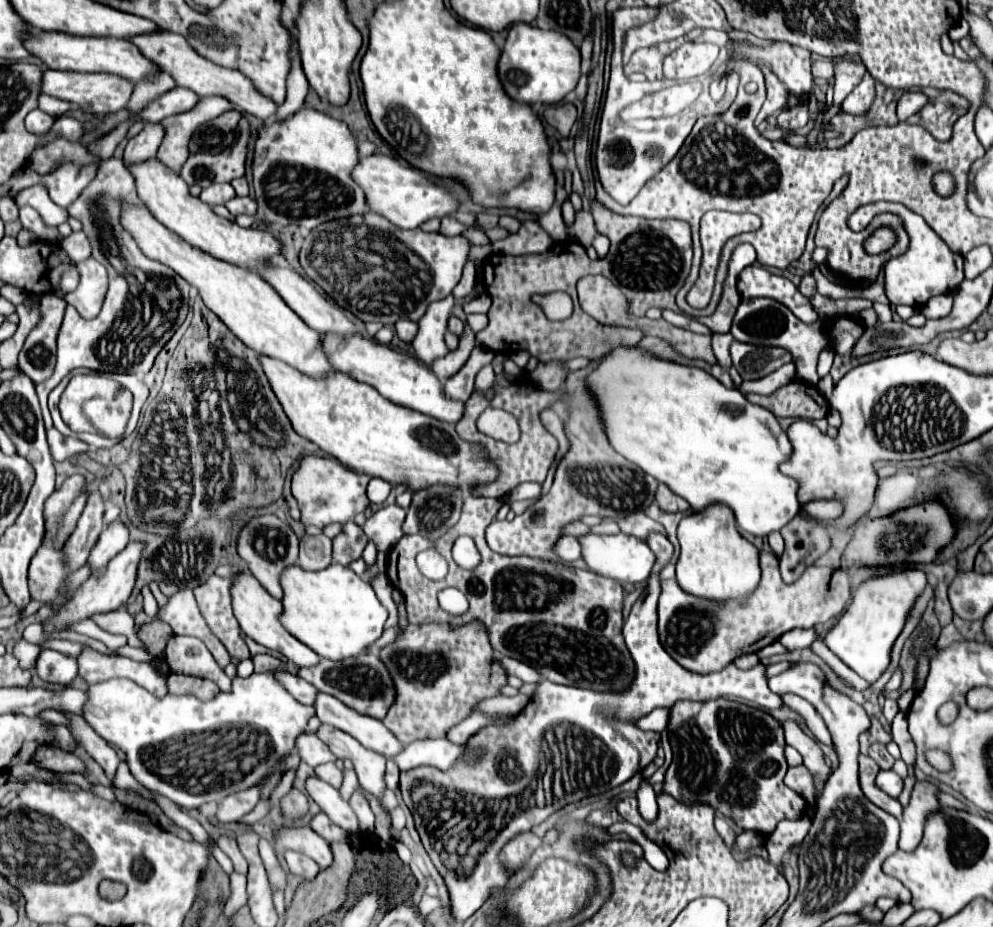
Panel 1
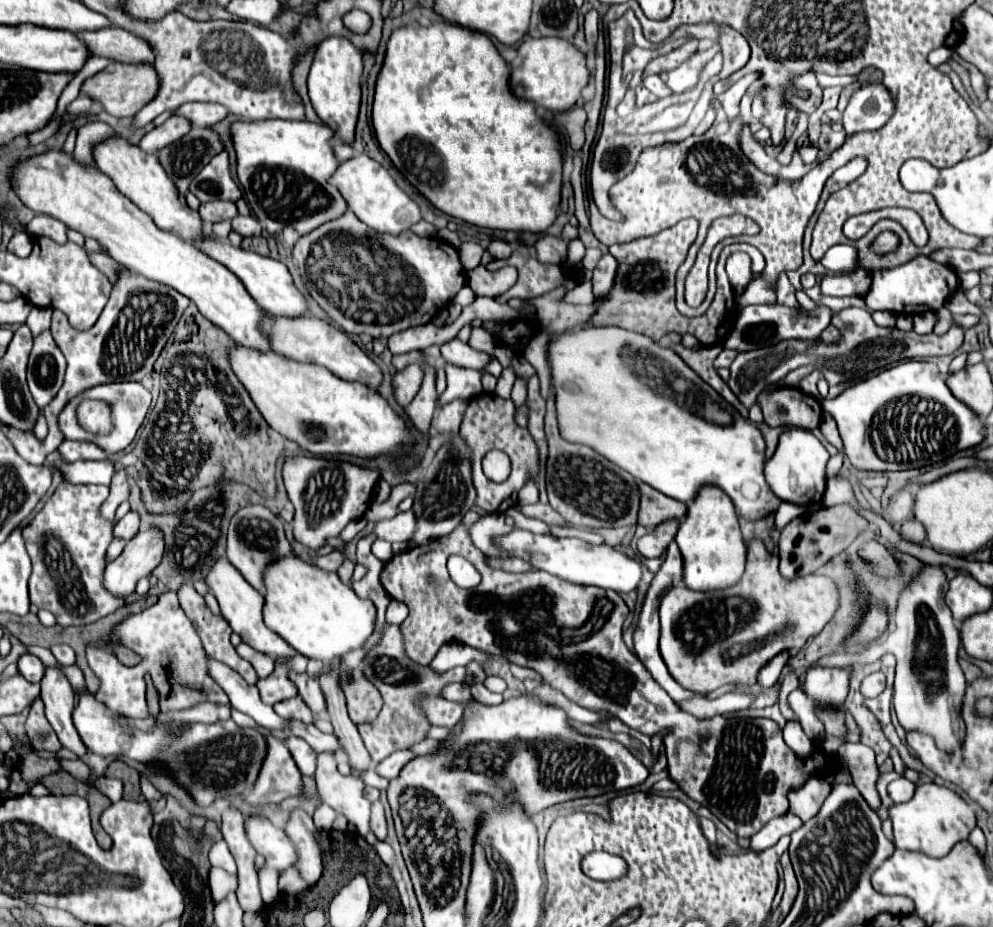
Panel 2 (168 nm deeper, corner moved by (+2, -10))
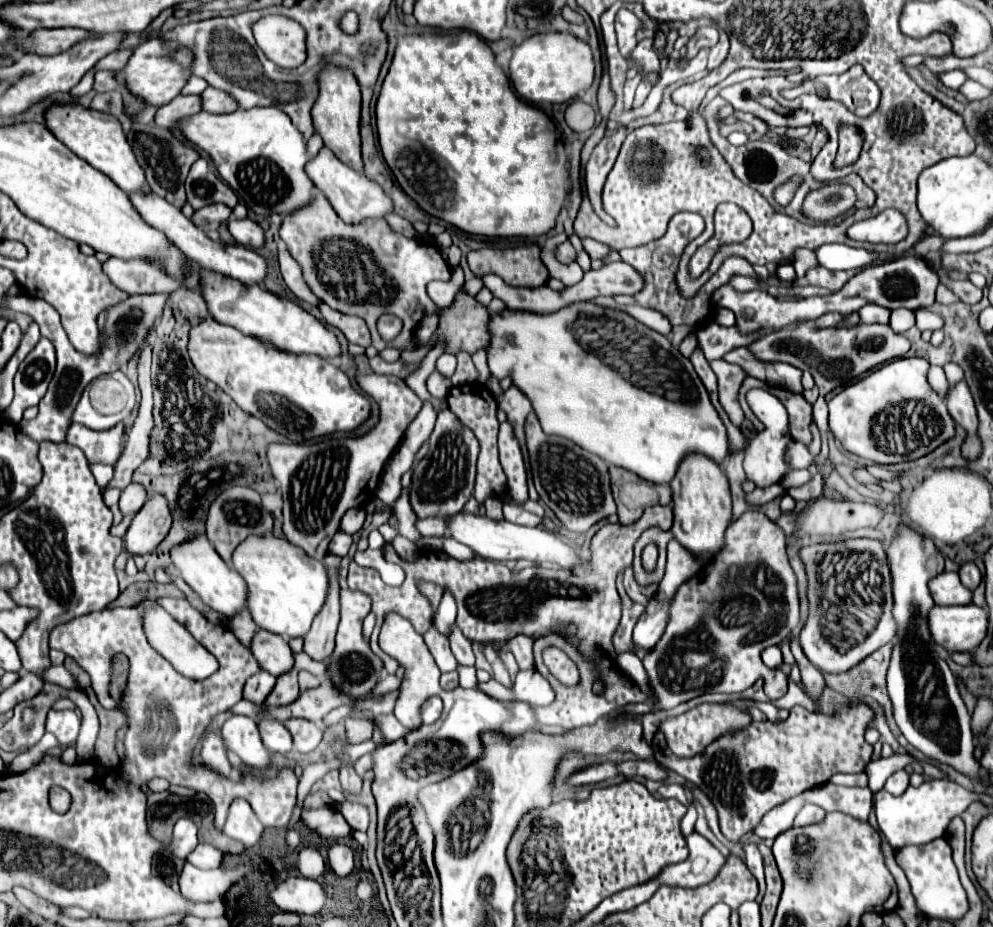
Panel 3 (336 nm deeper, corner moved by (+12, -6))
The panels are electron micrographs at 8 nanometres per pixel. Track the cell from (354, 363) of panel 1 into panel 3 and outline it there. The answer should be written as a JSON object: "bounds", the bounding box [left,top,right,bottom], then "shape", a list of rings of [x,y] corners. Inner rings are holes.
{"bounds":[202,270,340,358],"shape":[[[206,270],[202,276],[202,296],[210,308],[210,314],[220,324],[228,324],[244,332],[246,336],[254,336],[266,344],[274,344],[274,348],[290,352],[290,354],[314,354],[320,358],[340,358],[340,342],[320,320],[302,310],[296,302],[288,298],[278,298],[276,294],[260,288],[260,286],[244,286],[238,280],[230,280],[218,272]]]}

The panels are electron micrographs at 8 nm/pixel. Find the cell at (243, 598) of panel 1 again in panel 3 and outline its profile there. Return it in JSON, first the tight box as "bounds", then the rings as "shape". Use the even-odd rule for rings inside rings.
{"bounds":[172,536,248,618],"shape":[[[196,536],[194,540],[184,542],[178,548],[174,548],[172,562],[174,562],[174,568],[180,572],[180,576],[186,580],[186,584],[212,610],[220,612],[226,618],[232,618],[232,616],[238,616],[246,608],[246,600],[248,600],[246,582],[234,568],[230,568],[228,564],[222,564],[218,552],[214,552],[214,546],[206,540],[206,536]]]}

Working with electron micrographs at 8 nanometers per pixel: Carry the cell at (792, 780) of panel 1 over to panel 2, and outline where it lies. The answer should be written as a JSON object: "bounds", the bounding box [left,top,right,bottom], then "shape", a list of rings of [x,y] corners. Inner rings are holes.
{"bounds":[788,778,830,822],"shape":[[[810,778],[802,788],[788,794],[790,812],[796,814],[802,822],[808,822],[816,812],[820,812],[826,796],[830,794],[830,784],[822,778]]]}

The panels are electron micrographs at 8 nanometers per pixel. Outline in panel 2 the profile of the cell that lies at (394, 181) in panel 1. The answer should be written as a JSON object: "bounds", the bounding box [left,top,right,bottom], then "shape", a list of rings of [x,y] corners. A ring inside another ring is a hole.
{"bounds":[330,154,422,234],"shape":[[[358,154],[342,162],[336,168],[336,172],[330,176],[330,184],[338,188],[338,192],[346,200],[348,208],[356,214],[356,218],[376,232],[398,234],[402,230],[408,230],[412,224],[420,222],[422,218],[416,202],[404,190],[398,188],[398,184],[392,180],[386,168],[382,168],[376,160],[364,154]]]}

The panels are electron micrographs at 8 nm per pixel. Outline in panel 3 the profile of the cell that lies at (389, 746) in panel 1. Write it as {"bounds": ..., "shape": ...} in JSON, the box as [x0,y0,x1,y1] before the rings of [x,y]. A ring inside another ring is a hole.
{"bounds":[250,630,294,676],"shape":[[[258,630],[252,638],[250,650],[258,660],[260,668],[270,672],[272,676],[282,676],[294,668],[294,656],[288,642],[272,632]]]}

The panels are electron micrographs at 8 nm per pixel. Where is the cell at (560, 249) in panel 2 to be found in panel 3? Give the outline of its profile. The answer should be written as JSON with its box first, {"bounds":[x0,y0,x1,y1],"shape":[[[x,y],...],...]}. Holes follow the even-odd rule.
{"bounds":[554,240,576,264],"shape":[[[566,240],[564,244],[556,246],[554,256],[556,256],[556,260],[558,260],[558,262],[562,262],[562,264],[570,264],[570,262],[574,262],[574,258],[576,258],[576,250],[574,250],[574,248],[572,248],[572,244]]]}

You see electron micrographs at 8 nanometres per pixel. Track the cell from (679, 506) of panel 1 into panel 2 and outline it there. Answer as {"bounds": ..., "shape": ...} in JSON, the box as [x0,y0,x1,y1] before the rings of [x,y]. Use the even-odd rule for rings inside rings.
{"bounds":[638,482,686,530],"shape":[[[640,482],[640,510],[638,510],[638,524],[646,530],[652,530],[656,524],[668,520],[668,518],[684,518],[686,516],[686,504],[678,502],[670,496],[664,496],[662,492],[654,490],[652,486]]]}

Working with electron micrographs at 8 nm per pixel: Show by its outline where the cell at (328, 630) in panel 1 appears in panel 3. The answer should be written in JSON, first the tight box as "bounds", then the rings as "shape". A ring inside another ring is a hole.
{"bounds":[234,536,328,638],"shape":[[[250,536],[234,550],[234,570],[248,584],[248,610],[252,620],[272,634],[304,638],[312,620],[328,596],[328,572],[324,564],[310,558],[302,548],[274,536]]]}

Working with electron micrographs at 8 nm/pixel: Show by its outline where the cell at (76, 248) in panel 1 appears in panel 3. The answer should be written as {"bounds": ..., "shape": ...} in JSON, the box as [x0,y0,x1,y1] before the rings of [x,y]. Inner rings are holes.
{"bounds":[102,260,178,294],"shape":[[[106,260],[102,270],[122,292],[126,294],[154,294],[154,292],[174,292],[178,280],[166,276],[156,266],[142,260]]]}

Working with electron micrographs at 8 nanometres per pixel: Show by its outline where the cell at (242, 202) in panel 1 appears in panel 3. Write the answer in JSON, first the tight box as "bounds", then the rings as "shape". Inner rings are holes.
{"bounds":[228,218,264,248],"shape":[[[230,218],[228,220],[228,230],[234,236],[234,240],[246,248],[258,248],[264,244],[264,230],[250,218]]]}

